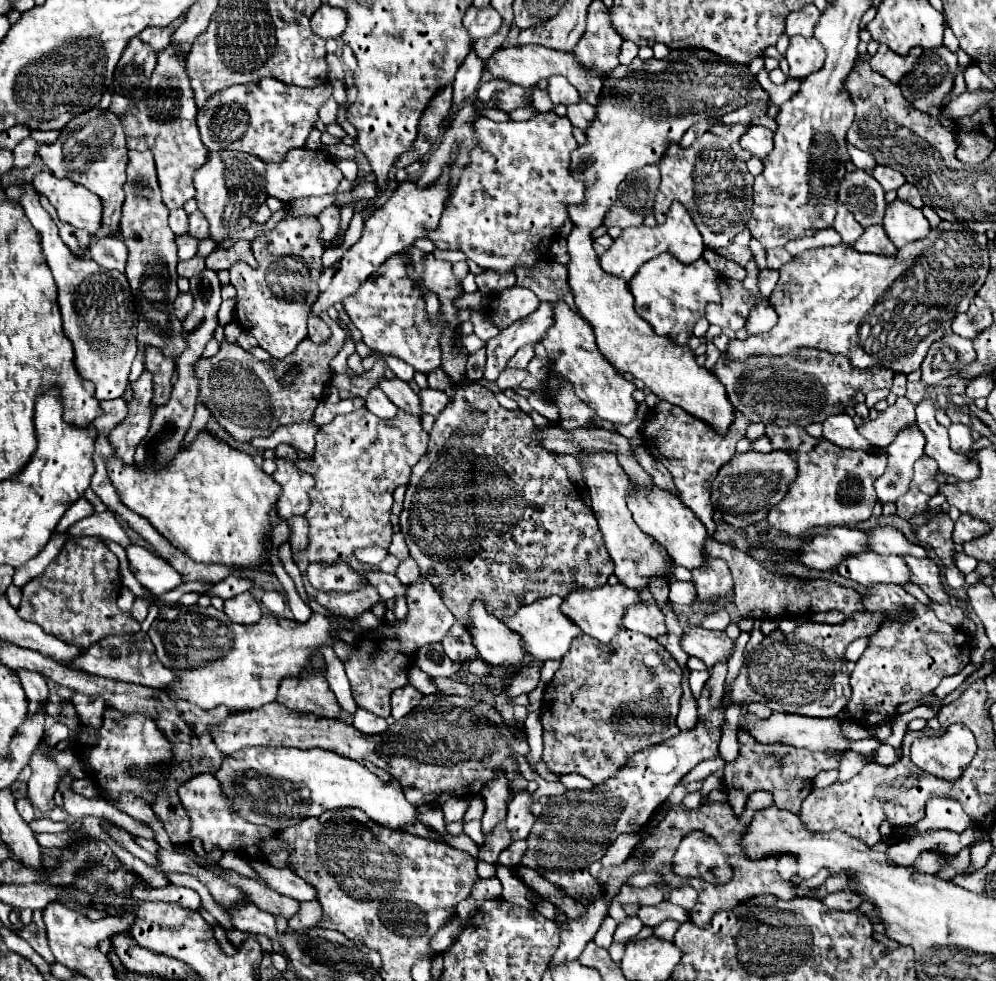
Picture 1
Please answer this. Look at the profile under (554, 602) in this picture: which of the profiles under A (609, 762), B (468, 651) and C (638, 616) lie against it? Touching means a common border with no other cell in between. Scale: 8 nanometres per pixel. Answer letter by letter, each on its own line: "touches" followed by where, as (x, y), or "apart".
A: touches (570, 646)
B: apart
C: apart

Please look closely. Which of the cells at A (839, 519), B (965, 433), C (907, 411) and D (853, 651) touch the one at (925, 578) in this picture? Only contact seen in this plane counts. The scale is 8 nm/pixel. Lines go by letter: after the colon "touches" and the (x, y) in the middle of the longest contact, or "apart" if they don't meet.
A: apart
B: apart
C: apart
D: apart

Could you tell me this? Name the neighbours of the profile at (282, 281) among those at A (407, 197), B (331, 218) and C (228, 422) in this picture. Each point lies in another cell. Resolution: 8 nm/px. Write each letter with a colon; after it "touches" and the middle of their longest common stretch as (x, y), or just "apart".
A: touches (313, 303)
B: touches (321, 229)
C: touches (291, 352)

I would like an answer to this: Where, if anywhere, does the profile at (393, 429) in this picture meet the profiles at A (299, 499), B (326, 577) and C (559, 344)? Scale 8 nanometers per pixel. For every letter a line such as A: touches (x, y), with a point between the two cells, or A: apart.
A: touches (307, 473)
B: touches (344, 562)
C: apart

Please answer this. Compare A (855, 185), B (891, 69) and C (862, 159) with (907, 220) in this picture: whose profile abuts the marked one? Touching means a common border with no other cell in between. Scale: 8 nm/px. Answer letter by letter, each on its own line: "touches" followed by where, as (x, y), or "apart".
A: touches (884, 214)
B: apart
C: apart

